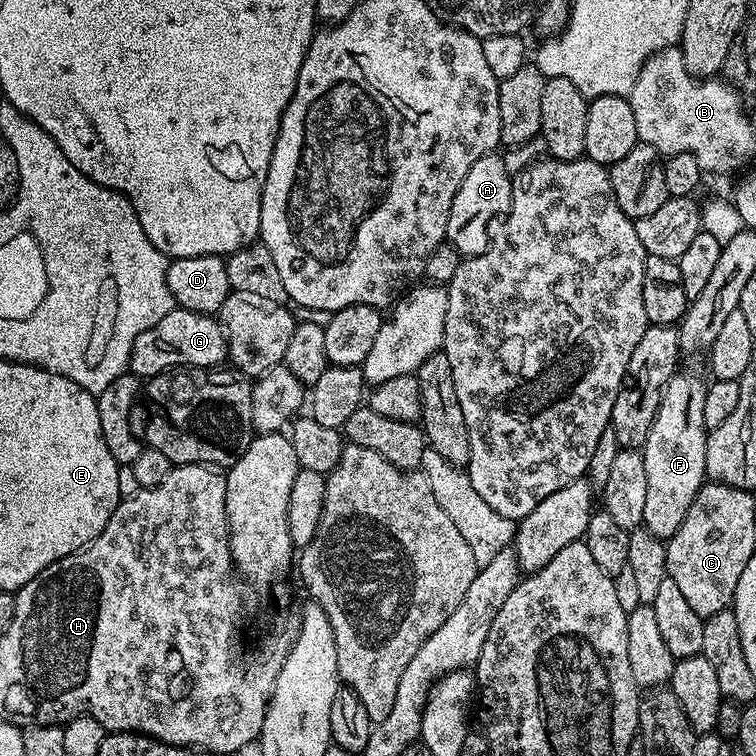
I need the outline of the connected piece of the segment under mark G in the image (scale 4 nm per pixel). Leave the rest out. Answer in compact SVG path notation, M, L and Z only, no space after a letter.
M172 307L170 314L162 318L150 330L138 334L134 350L130 350L128 372L133 376L151 378L170 368L215 369L225 363L228 354L228 338L223 324L215 315L207 316L194 310Z

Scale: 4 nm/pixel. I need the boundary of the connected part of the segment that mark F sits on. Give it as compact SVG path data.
M684 370L677 371L664 388L658 414L654 418L654 426L642 449L646 462L646 507L642 510L643 527L659 538L674 535L678 526L682 526L682 518L686 518L686 510L690 510L698 490L706 482L704 471L706 470L706 442L709 429L705 428L702 422L702 402L706 402L705 387L706 380L702 377L695 376L692 372L684 372Z

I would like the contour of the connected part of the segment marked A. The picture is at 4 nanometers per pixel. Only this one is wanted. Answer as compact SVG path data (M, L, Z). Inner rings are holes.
M500 154L483 156L478 158L478 162L474 162L474 166L470 166L470 174L462 178L462 186L458 186L458 194L454 194L450 218L446 222L447 243L451 244L461 257L477 256L487 250L494 221L503 217L512 204L513 179L513 173L508 173Z

